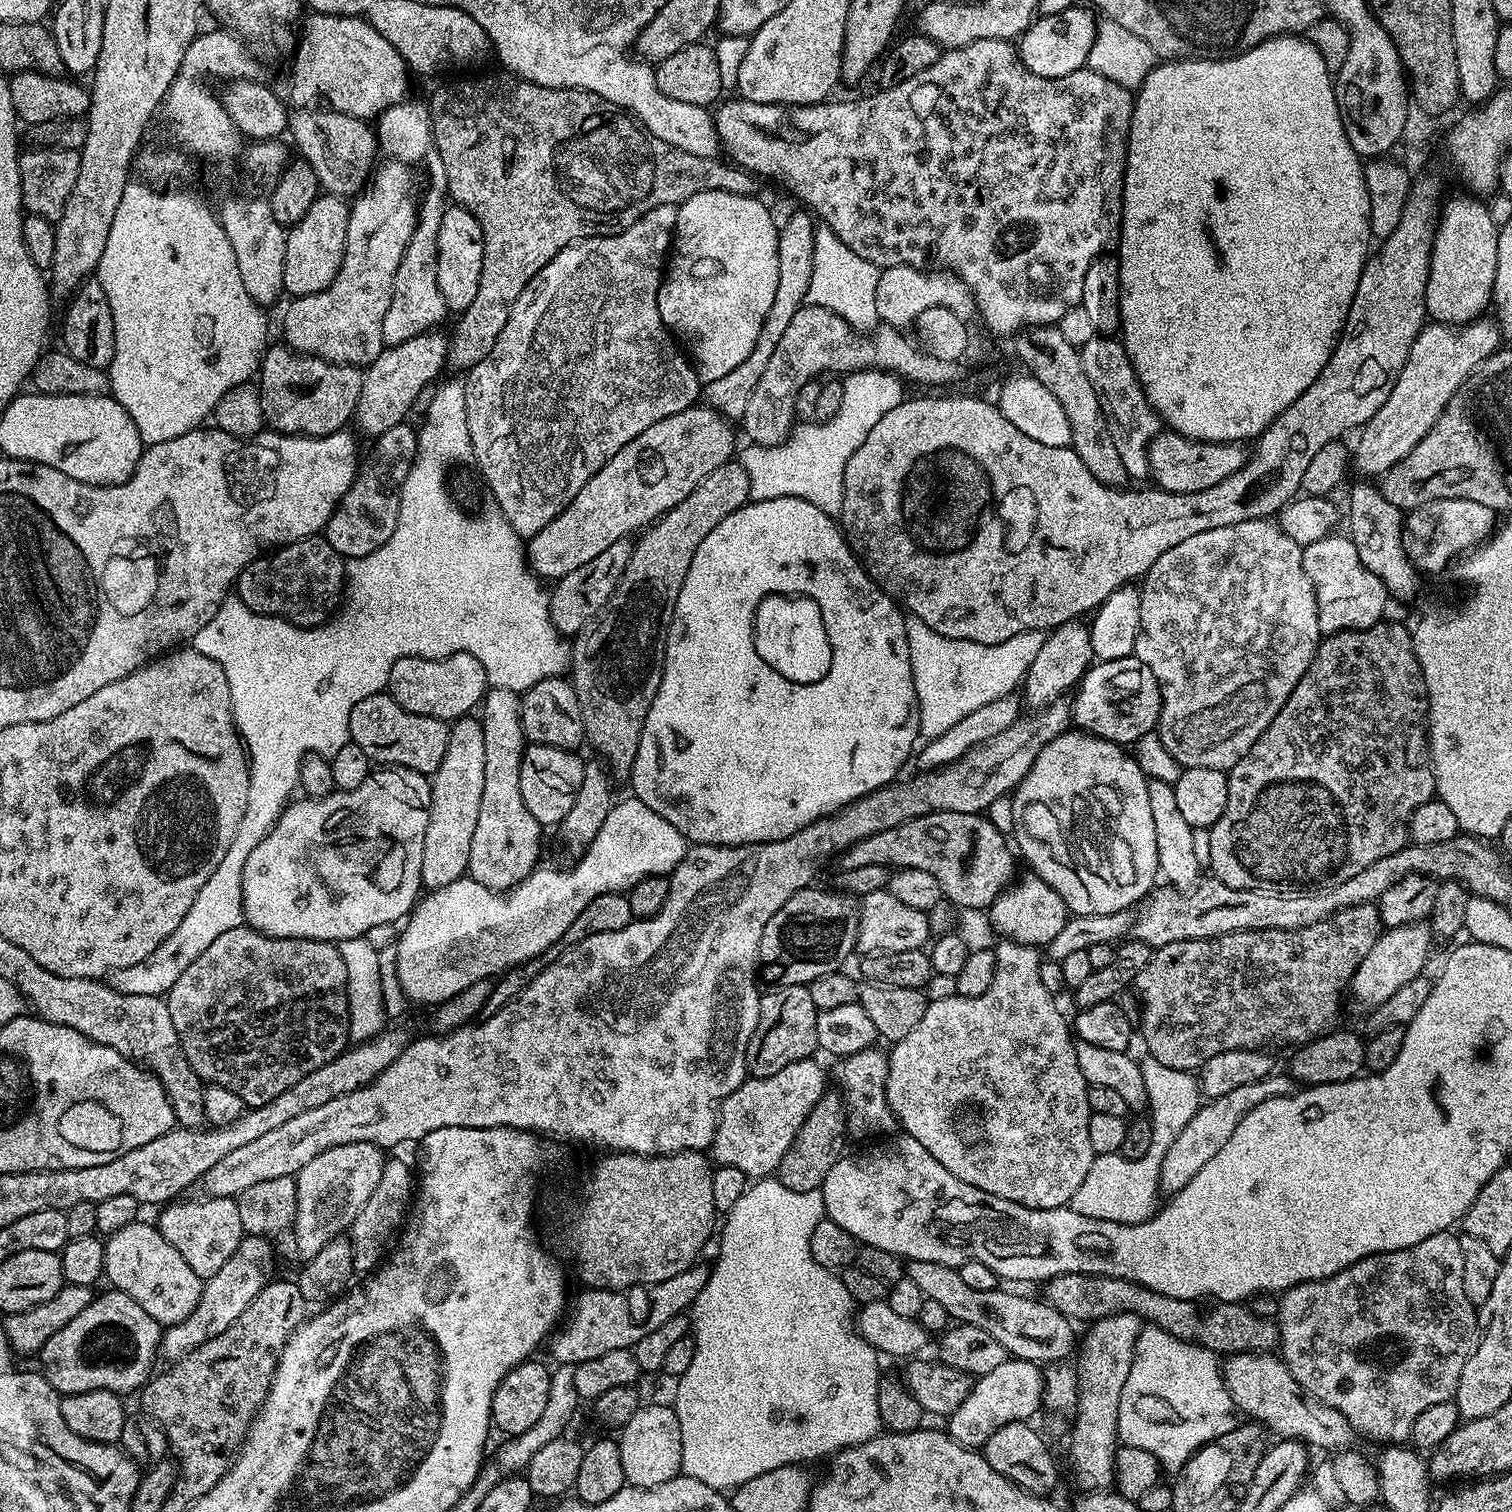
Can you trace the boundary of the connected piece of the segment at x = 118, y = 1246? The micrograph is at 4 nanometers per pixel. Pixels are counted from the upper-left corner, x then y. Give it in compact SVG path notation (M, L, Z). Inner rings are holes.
M155 1223L122 1226L122 1230L104 1240L104 1276L115 1291L130 1294L161 1326L181 1324L190 1318L204 1293L204 1280L194 1274L182 1254L162 1238Z

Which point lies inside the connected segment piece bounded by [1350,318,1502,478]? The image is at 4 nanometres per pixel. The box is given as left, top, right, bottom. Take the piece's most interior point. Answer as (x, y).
(1443, 355)

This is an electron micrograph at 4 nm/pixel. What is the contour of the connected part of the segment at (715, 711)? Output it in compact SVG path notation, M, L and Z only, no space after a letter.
M774 498L773 500L752 500L743 504L734 514L726 514L706 538L702 538L702 546L694 550L694 562L690 562L690 570L686 570L686 582L682 582L682 590L678 590L678 602L674 602L674 614L668 627L668 637L664 643L664 669L658 690L654 694L654 702L646 714L646 722L642 726L642 738L638 742L638 754L634 758L630 785L631 795L637 800L646 802L654 814L660 814L685 836L692 844L761 844L762 842L774 842L782 838L790 838L798 830L810 826L812 822L818 822L822 818L832 816L840 812L846 805L877 792L879 788L885 788L893 783L904 763L909 763L914 749L917 747L916 740L920 736L920 711L918 710L918 698L914 690L914 674L910 666L910 642L906 642L905 613L901 605L893 600L884 589L877 586L870 579L860 560L853 554L852 548L844 539L840 531L839 523L833 517L827 516L814 502L806 502L802 498Z

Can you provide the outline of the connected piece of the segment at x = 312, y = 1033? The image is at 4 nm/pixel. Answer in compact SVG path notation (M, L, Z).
M241 926L234 930L226 930L226 934L218 934L214 943L207 950L202 950L190 966L186 966L182 978L174 982L166 997L170 1019L174 1021L174 1030L178 1030L178 1042L182 1042L182 1050L186 1054L186 1062L200 1075L201 1081L209 1085L220 1085L233 1091L248 1108L257 1108L266 1102L278 1098L282 1090L290 1090L294 1082L306 1078L318 1066L326 1066L341 1052L349 1047L348 1038L348 995L346 994L346 966L342 963L342 954L335 943L326 940L291 940L290 938L274 938L252 928Z

